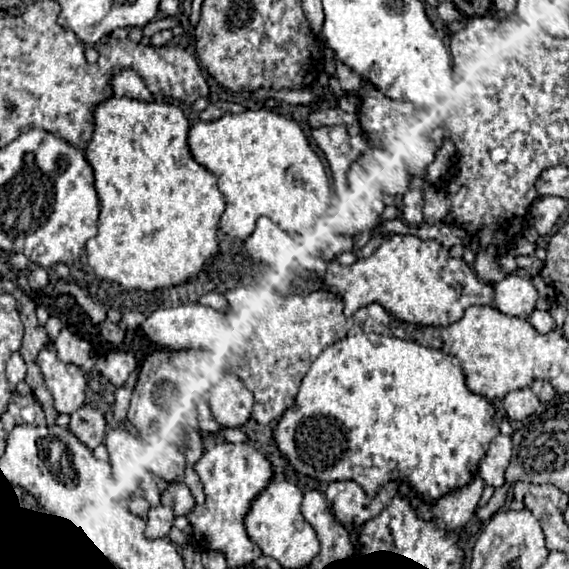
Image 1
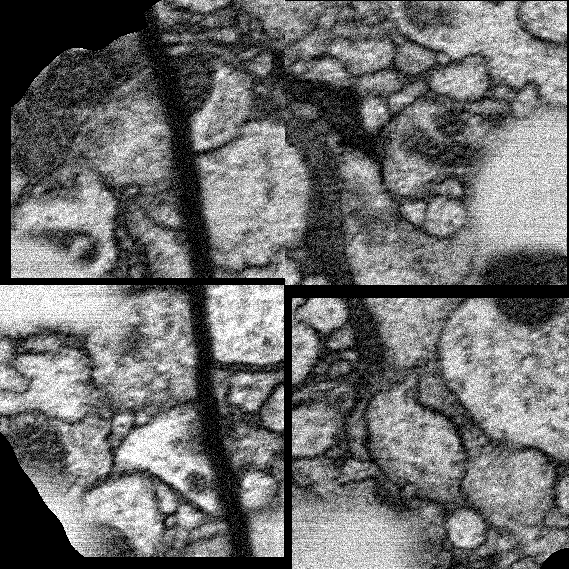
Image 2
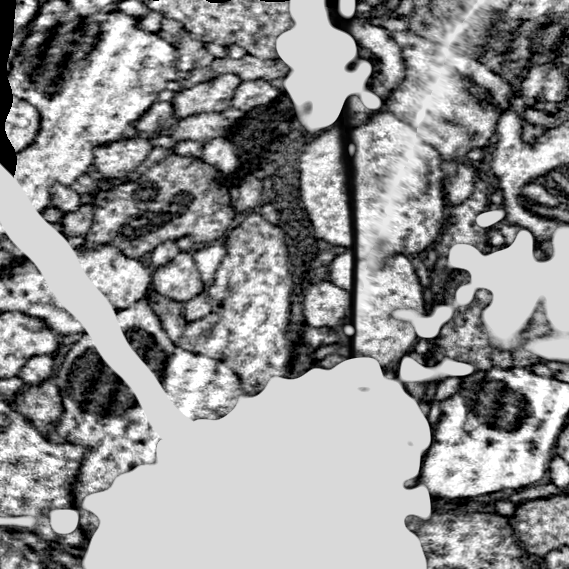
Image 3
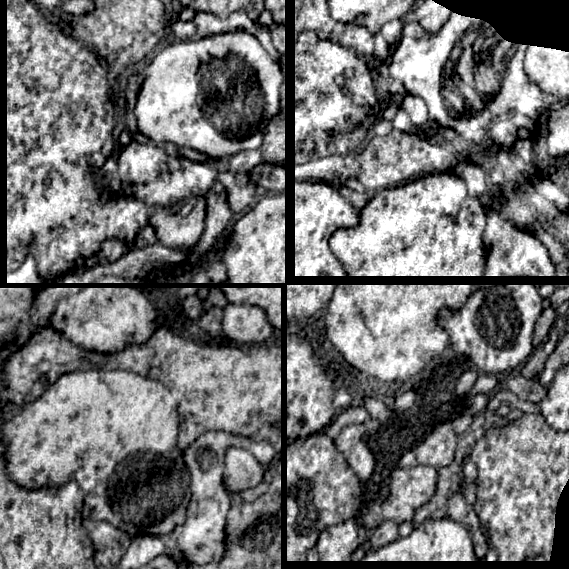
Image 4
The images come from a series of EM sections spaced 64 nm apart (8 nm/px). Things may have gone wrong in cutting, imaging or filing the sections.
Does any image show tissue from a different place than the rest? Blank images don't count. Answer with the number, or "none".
none

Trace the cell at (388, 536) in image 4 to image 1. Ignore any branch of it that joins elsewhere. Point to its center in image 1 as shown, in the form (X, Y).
(87, 424)

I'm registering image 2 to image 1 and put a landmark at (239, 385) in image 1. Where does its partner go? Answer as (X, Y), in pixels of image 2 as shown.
(431, 229)

